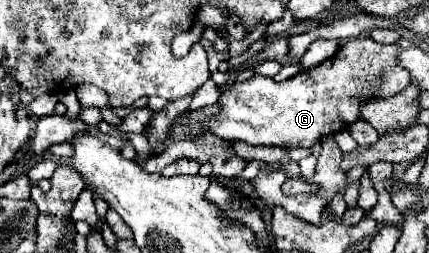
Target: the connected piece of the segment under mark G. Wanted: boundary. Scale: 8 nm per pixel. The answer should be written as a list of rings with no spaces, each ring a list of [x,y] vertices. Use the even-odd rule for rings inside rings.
[[[354,38],[344,42],[338,52],[322,62],[316,68],[302,70],[294,78],[288,78],[284,82],[274,82],[268,76],[254,74],[250,80],[234,84],[226,88],[218,100],[220,112],[206,118],[202,126],[210,130],[214,136],[226,140],[226,142],[246,142],[250,146],[292,146],[292,148],[312,148],[314,142],[336,134],[338,130],[344,130],[348,124],[356,122],[360,118],[360,106],[366,100],[372,98],[390,98],[402,92],[408,86],[408,74],[406,70],[398,70],[394,64],[394,58],[398,56],[396,44],[378,44],[370,38]]]

